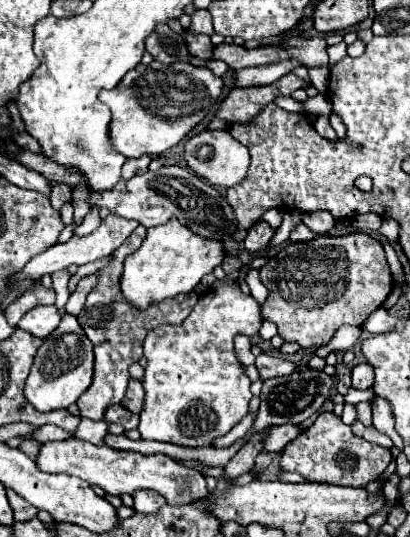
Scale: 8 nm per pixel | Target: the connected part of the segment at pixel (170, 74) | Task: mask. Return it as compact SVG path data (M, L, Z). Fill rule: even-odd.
M153 61L151 65L137 65L135 69L131 69L123 79L121 79L121 83L117 85L117 87L113 87L113 89L101 89L101 103L105 103L109 109L111 109L111 113L113 113L113 117L111 117L111 123L109 123L109 141L111 141L111 145L113 145L113 149L117 151L117 153L121 153L123 157L127 157L127 159L131 159L131 157L141 157L141 155L151 155L151 157L155 157L155 155L159 155L159 153L163 153L163 151L167 151L167 149L171 149L171 147L175 147L185 135L189 135L193 129L195 129L195 125L199 123L199 121L203 121L203 117L209 113L209 109L211 109L211 105L217 101L217 97L219 97L219 93L221 93L221 87L223 87L223 81L219 79L219 77L215 77L207 67L195 67L195 65L189 65L189 63L171 63L171 65L165 65L165 63L159 63L159 61ZM161 89L163 89L163 95L169 95L169 105L165 105L163 109L167 109L167 113L159 113L159 93L161 93Z

